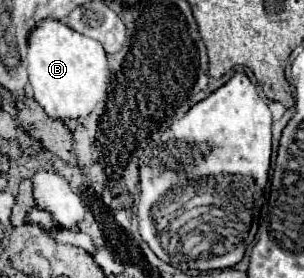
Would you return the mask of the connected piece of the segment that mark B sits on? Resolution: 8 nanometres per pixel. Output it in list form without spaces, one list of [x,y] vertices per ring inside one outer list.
[[[52,17],[38,21],[36,27],[30,31],[28,77],[30,77],[30,87],[32,87],[34,99],[44,107],[44,111],[52,119],[60,119],[60,121],[80,119],[80,117],[90,115],[100,103],[106,101],[106,93],[108,93],[108,85],[110,85],[110,69],[108,69],[108,61],[106,61],[106,53],[104,53],[102,45],[98,41],[74,31],[64,21],[58,21]]]

